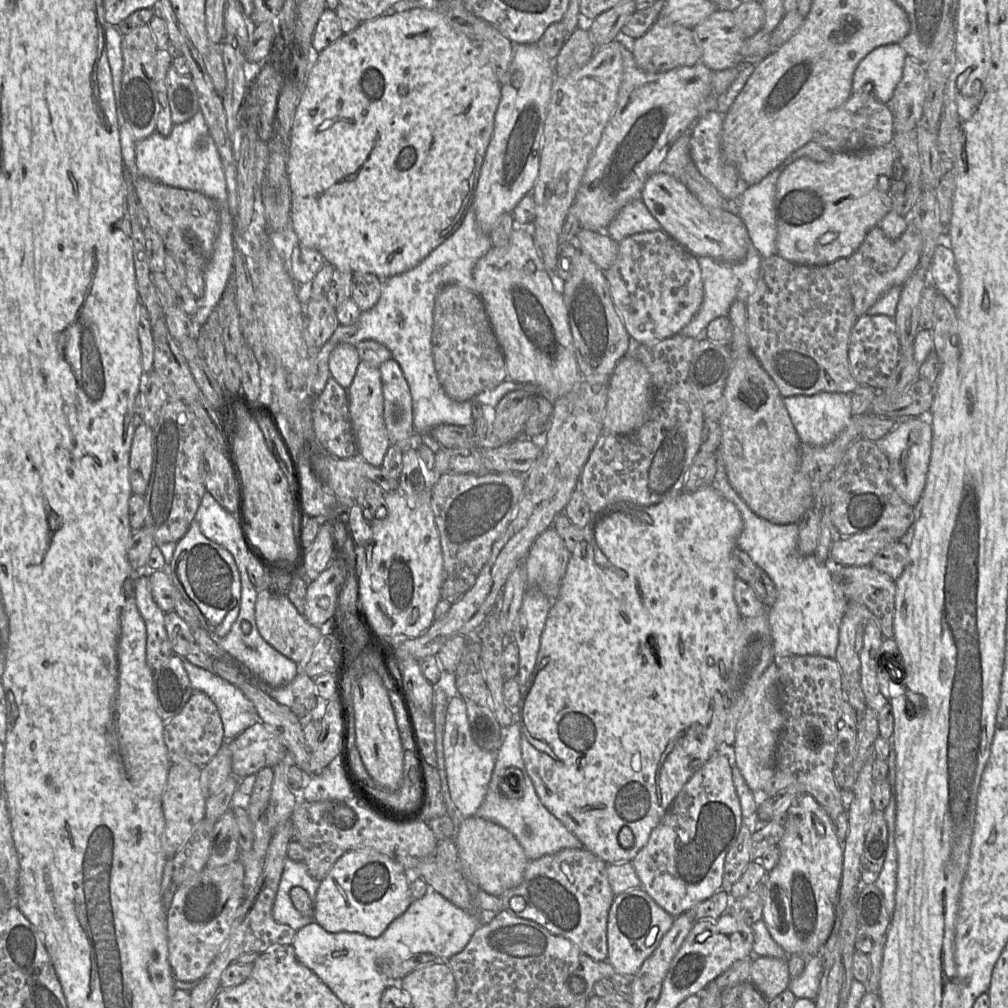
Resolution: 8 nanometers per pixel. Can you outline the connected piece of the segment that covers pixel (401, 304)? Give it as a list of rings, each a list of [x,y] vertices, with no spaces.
[[[473,202],[465,211],[456,230],[440,245],[434,248],[412,269],[382,279],[382,292],[377,304],[361,313],[359,319],[350,325],[339,325],[327,343],[312,359],[311,389],[309,396],[318,396],[330,376],[329,356],[340,344],[356,345],[364,340],[375,340],[385,345],[400,365],[410,387],[413,401],[413,425],[422,441],[434,452],[442,446],[430,436],[429,431],[439,424],[453,424],[471,427],[472,401],[455,401],[442,388],[434,364],[432,332],[435,300],[440,290],[448,284],[456,284],[476,292],[473,268],[477,261],[492,248],[489,233],[481,230]]]

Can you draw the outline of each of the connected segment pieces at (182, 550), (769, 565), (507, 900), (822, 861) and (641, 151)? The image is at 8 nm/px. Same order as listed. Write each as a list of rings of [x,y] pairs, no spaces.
[[[193,520],[184,537],[176,543],[170,568],[175,587],[192,607],[201,623],[201,627],[206,629],[213,639],[221,640],[224,638],[237,619],[241,605],[240,574],[231,553],[221,545],[205,537],[200,530],[198,522]]]
[[[719,449],[716,451],[716,455],[716,473],[712,487],[721,496],[735,504],[743,520],[743,529],[737,538],[736,545],[766,572],[777,589],[777,600],[768,609],[775,659],[804,655],[835,659],[839,643],[839,628],[848,602],[841,588],[833,582],[830,564],[820,563],[814,555],[803,555],[800,553],[798,549],[798,523],[774,524],[755,514],[728,486],[723,475],[723,457]]]
[[[584,847],[580,849],[566,848],[554,854],[529,860],[521,883],[499,896],[503,910],[514,916],[532,920],[550,933],[570,940],[593,960],[605,961],[608,957],[608,913],[615,897],[608,881],[607,865]]]
[[[803,794],[795,799],[795,802],[789,807],[785,815],[784,823],[784,835],[778,843],[780,850],[780,859],[778,864],[769,872],[767,872],[765,881],[765,894],[763,900],[763,920],[767,926],[767,929],[771,937],[775,942],[782,947],[782,949],[789,955],[798,954],[800,956],[814,956],[817,955],[829,938],[836,914],[836,904],[838,901],[838,894],[840,890],[840,884],[842,879],[843,869],[843,842],[840,842],[836,833],[834,825],[827,815],[825,809],[816,801],[816,799],[810,794]]]
[[[625,41],[622,47],[623,76],[615,111],[602,132],[570,207],[583,229],[605,232],[625,205],[641,199],[647,179],[660,171],[670,147],[695,123],[714,73],[701,61],[662,73],[645,72],[637,66],[629,42]]]

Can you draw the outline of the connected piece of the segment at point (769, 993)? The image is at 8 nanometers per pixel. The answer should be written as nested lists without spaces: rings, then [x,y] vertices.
[[[769,956],[754,957],[750,981],[768,1000],[788,989],[790,980],[787,961]]]

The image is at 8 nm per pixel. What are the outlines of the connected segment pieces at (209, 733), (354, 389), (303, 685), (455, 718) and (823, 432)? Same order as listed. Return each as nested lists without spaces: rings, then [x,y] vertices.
[[[194,691],[182,711],[165,722],[164,741],[172,764],[203,767],[225,742],[223,723],[215,703],[201,691]]]
[[[360,361],[347,392],[350,419],[358,454],[370,465],[380,467],[391,443],[384,421],[384,397],[379,367]]]
[[[299,674],[288,684],[271,688],[269,695],[278,703],[287,706],[299,719],[310,714],[318,705],[314,679]]]
[[[460,696],[450,699],[443,738],[445,768],[451,799],[464,818],[476,815],[487,793],[497,760],[497,752],[481,749],[474,741],[466,704]]]
[[[820,392],[783,398],[792,424],[802,444],[823,446],[835,439],[852,421],[852,395],[843,392]]]

